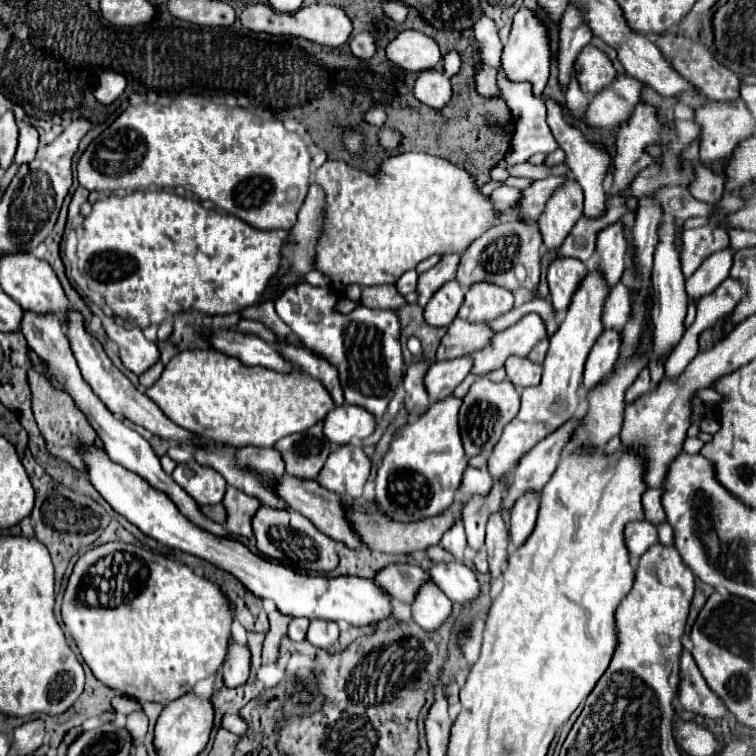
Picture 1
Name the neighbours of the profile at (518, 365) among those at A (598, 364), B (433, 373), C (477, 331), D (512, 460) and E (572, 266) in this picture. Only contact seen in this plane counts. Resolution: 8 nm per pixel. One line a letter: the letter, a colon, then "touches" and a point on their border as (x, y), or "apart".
A: apart
B: apart
C: apart
D: touches (540, 380)
E: apart

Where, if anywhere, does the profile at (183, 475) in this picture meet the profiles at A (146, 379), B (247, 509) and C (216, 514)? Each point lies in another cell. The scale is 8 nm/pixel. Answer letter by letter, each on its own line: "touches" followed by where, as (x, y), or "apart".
A: apart
B: touches (223, 494)
C: touches (209, 504)

